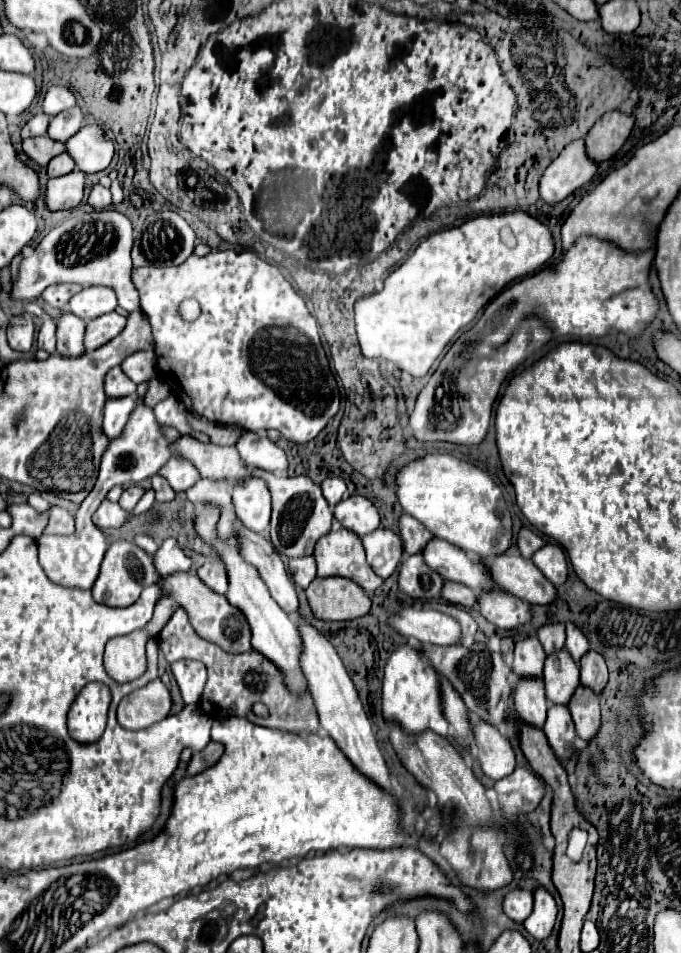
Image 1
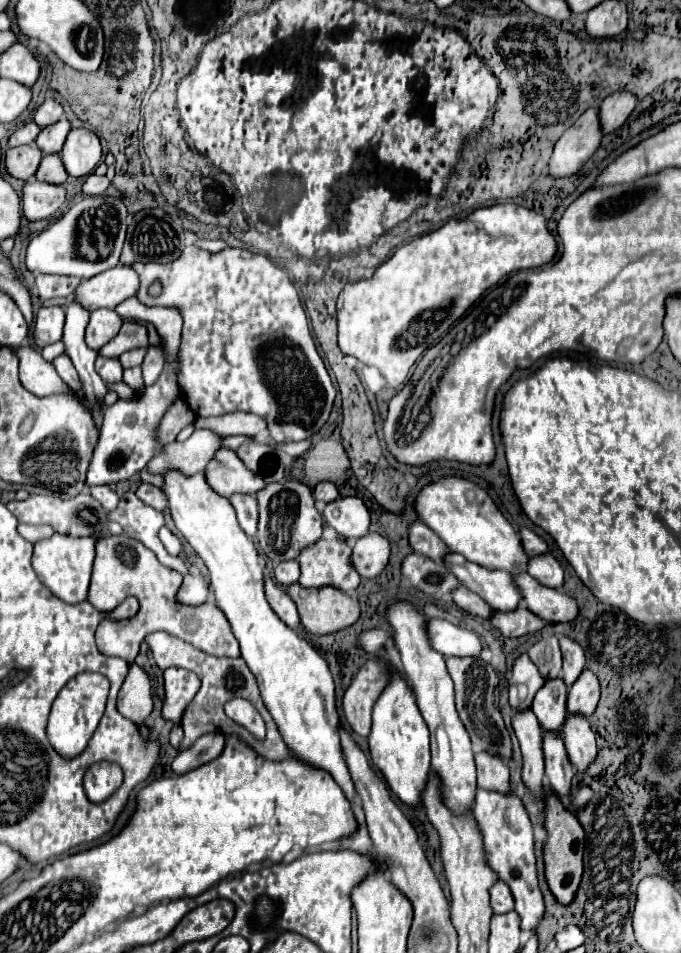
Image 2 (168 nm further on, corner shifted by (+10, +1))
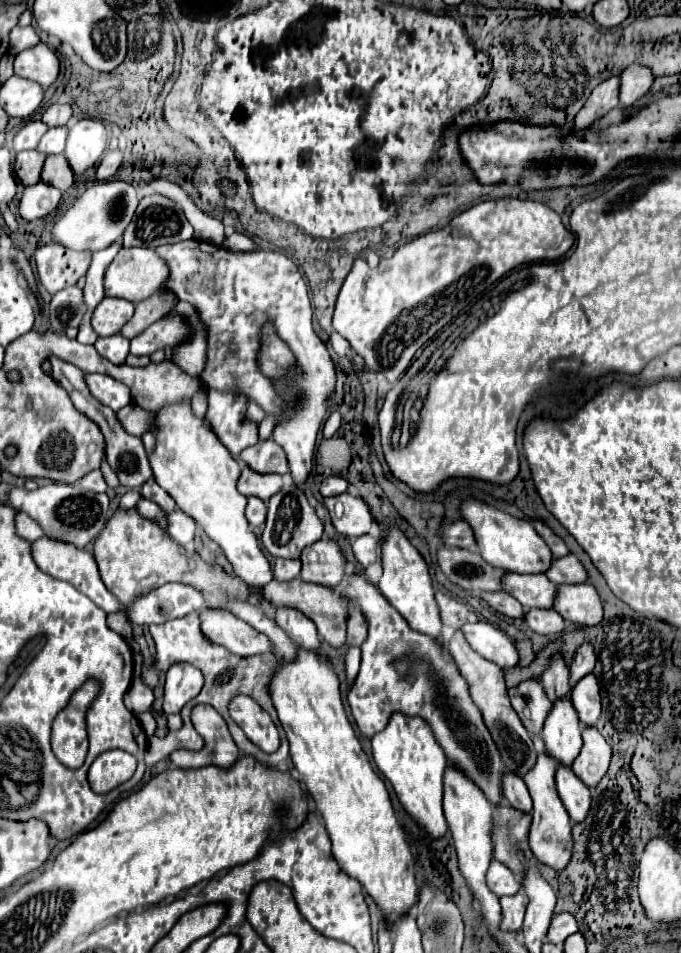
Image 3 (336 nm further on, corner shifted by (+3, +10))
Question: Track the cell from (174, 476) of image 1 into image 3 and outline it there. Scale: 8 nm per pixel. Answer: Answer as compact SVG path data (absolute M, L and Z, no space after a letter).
M209 392L207 422L217 434L221 444L239 458L239 452L251 444L257 444L257 424L247 420L247 398L243 394Z

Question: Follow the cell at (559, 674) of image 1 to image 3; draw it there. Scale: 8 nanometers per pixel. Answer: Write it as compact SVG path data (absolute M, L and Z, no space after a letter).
M563 696L553 702L545 726L543 726L543 742L547 754L557 758L563 764L573 764L575 756L579 754L583 740L581 740L583 724L575 714L571 698Z

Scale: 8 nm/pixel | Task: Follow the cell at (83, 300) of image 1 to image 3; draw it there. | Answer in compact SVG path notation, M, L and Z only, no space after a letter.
M121 248L105 272L105 294L111 298L125 298L137 304L161 290L165 278L167 264L163 264L163 260L159 260L159 256L155 256L151 248Z

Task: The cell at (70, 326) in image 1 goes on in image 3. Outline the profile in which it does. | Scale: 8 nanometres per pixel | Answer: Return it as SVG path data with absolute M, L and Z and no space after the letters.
M85 374L85 382L87 388L91 390L91 394L105 406L109 406L111 410L121 410L123 406L131 404L131 392L129 388L105 374Z

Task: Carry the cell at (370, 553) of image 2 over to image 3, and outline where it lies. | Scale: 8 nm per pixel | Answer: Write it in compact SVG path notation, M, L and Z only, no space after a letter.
M371 534L355 538L355 542L353 542L353 554L367 568L379 556L379 538L375 538Z

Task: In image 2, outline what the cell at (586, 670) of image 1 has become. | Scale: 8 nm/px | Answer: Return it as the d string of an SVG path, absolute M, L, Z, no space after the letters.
M584 669L582 677L578 677L568 691L568 713L582 713L584 717L590 717L598 705L598 699L600 683L592 671Z

